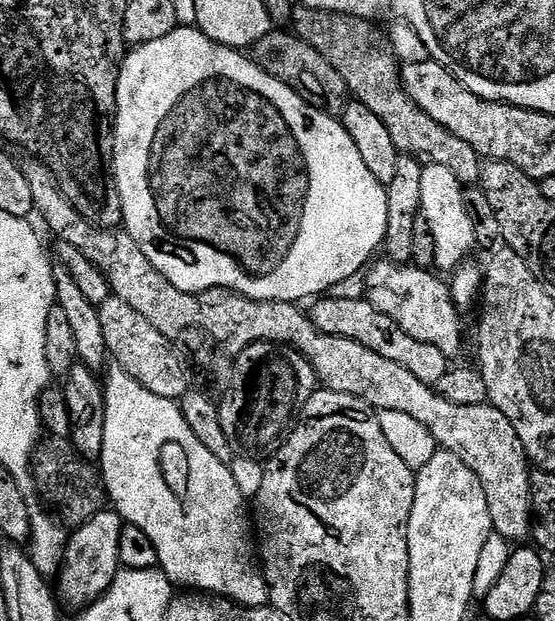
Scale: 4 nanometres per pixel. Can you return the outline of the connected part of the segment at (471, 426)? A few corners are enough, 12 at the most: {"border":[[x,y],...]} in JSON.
{"border":[[494,406],[460,410],[445,442],[476,472],[493,533],[532,534],[531,463]]}

